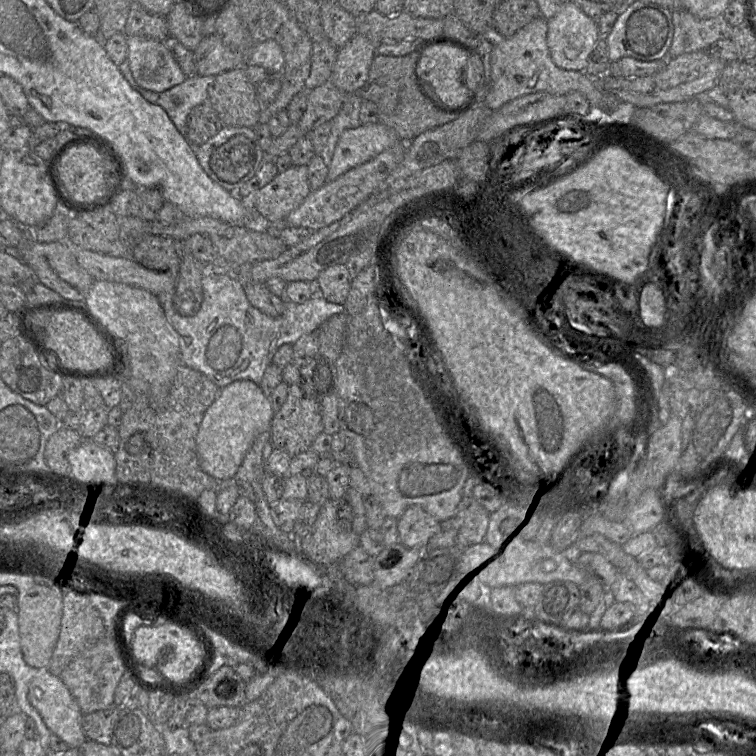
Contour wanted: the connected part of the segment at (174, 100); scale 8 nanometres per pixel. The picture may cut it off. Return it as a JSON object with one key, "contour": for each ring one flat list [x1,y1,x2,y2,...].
{"contour":[[126,59,118,65,120,72,130,86,145,100,162,107,177,130,186,137,187,116,191,109,208,99,208,86,215,76,201,76,194,74,187,76,185,80,163,92,153,92,140,87,134,80,129,62]]}

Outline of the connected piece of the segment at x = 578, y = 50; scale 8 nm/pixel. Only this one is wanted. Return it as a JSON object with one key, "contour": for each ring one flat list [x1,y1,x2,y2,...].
{"contour":[[574,2,563,3,560,10,548,19,547,46,554,64,565,70,584,72,587,60,600,39,597,23]]}

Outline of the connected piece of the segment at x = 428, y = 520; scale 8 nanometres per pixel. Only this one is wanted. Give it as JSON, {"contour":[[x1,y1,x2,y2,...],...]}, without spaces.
{"contour":[[410,506,398,518,398,541,410,549,424,548,438,525,439,521,423,508]]}

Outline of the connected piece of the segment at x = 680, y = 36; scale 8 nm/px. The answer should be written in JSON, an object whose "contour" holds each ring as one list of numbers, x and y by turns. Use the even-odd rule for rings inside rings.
{"contour":[[686,9,672,11,674,34,668,58,697,51,706,51,714,42,731,38,733,27,724,15,699,19]]}

